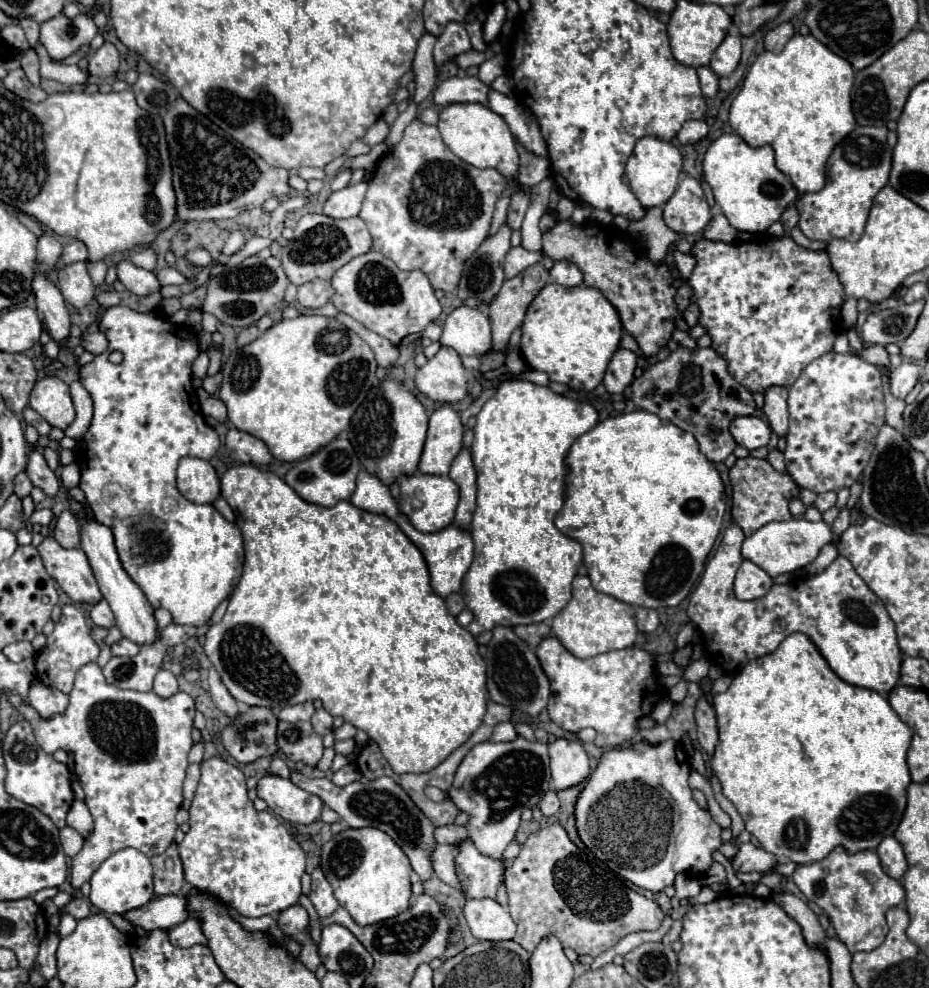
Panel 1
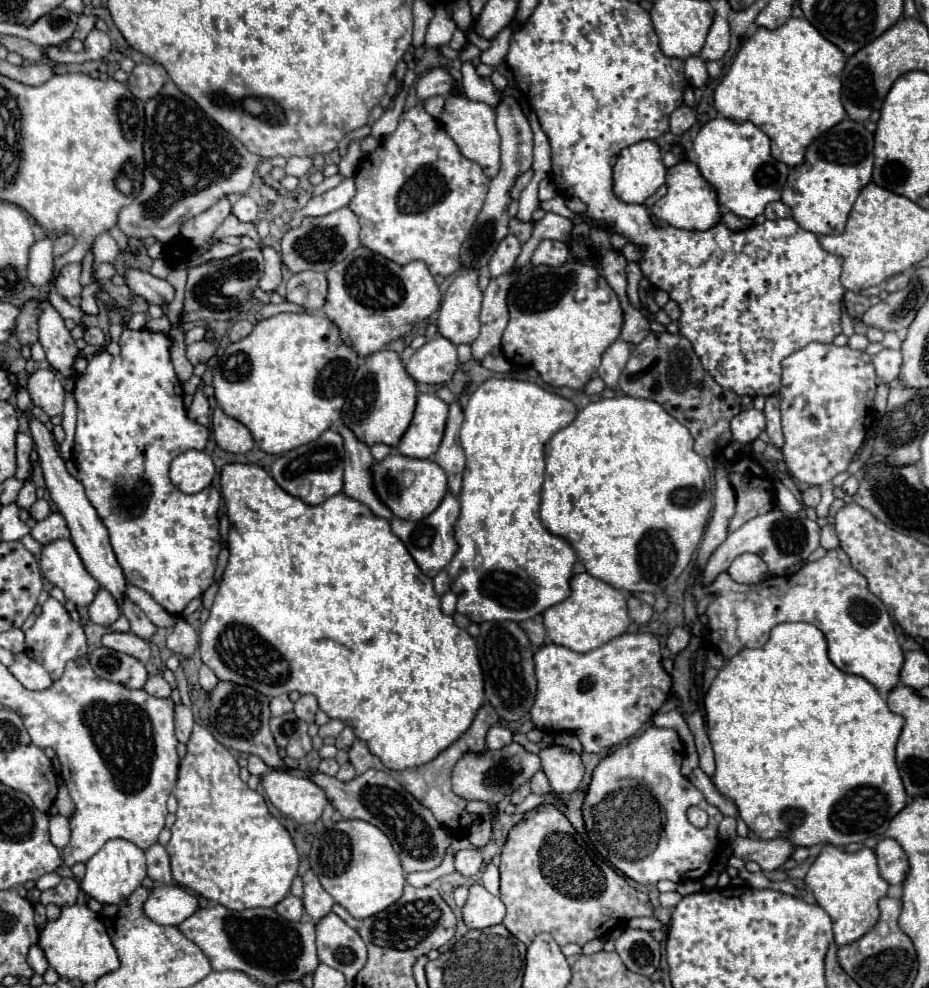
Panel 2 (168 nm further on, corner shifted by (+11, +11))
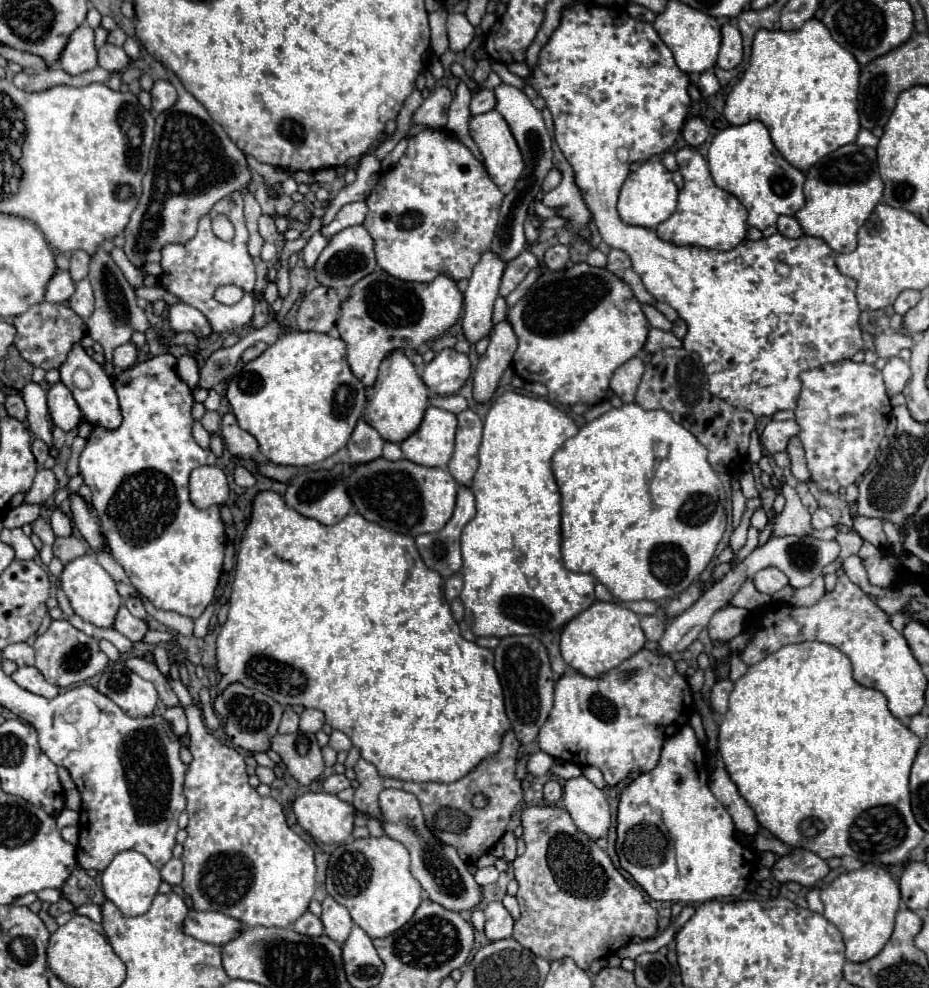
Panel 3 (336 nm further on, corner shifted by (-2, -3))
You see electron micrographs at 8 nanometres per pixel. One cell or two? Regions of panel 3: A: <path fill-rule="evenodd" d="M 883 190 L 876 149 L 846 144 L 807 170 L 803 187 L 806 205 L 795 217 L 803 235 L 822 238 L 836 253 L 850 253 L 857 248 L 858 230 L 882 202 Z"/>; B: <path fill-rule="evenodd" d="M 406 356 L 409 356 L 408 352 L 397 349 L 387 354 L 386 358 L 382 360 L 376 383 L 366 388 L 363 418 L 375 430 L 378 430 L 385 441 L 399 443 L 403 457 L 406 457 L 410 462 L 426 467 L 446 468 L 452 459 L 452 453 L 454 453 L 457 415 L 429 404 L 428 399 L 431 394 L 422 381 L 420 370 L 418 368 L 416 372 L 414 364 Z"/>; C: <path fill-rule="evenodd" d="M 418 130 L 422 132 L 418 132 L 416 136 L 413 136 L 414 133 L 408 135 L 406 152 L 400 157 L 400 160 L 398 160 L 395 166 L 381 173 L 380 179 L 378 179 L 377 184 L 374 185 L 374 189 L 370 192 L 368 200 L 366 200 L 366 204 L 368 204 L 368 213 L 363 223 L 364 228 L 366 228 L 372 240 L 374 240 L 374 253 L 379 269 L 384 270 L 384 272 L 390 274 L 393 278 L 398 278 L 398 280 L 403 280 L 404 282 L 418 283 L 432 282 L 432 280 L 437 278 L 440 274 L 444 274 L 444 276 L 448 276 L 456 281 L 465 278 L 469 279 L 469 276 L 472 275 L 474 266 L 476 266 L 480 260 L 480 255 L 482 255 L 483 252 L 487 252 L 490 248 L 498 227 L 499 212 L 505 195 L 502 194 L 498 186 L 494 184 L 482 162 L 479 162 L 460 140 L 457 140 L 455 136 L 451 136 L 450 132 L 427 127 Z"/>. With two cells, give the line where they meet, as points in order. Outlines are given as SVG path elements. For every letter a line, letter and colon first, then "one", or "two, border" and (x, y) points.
A: one
B: two, border (429, 404), (425, 408), (417, 428), (399, 443)
C: one

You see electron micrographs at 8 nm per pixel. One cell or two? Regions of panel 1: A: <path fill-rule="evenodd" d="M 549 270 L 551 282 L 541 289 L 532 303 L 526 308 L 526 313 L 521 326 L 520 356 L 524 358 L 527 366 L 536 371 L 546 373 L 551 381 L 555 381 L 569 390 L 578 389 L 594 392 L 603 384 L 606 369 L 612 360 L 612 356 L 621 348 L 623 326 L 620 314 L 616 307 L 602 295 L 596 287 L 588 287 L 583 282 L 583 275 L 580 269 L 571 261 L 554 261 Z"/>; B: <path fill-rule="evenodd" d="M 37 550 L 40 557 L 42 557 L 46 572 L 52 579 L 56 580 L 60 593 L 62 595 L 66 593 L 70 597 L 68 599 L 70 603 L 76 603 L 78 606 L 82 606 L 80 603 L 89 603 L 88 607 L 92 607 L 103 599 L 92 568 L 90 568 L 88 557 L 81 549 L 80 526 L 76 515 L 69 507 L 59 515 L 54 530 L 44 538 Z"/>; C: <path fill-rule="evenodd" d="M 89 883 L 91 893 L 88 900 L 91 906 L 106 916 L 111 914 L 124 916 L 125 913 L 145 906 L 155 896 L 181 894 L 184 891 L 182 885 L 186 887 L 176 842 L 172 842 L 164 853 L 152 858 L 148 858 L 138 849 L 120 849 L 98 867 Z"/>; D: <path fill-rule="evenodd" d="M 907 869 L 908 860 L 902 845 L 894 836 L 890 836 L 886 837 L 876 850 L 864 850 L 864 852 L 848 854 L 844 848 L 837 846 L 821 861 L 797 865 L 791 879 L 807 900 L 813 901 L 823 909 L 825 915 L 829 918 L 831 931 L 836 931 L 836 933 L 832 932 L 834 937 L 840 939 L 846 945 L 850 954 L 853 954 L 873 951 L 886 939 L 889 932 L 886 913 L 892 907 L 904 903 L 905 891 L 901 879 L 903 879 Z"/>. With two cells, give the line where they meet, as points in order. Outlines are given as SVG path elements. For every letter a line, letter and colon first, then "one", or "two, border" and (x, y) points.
A: two, border (552, 281), (564, 286), (576, 286), (583, 282)
B: two, border (51, 533), (52, 537), (65, 548), (80, 548)
C: two, border (150, 858), (152, 877), (155, 895)
D: two, border (875, 850), (881, 868), (893, 878), (900, 880)

